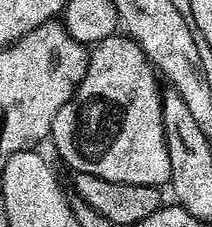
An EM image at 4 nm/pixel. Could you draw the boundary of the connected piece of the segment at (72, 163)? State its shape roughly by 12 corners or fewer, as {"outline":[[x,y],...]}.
{"outline":[[126,33],[89,52],[49,138],[71,172],[169,184],[162,91]]}

